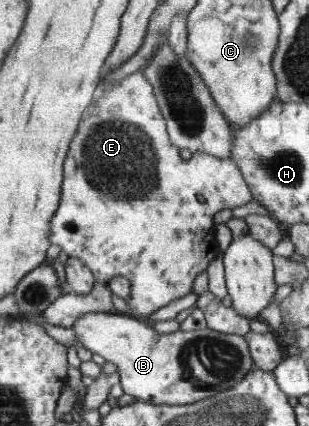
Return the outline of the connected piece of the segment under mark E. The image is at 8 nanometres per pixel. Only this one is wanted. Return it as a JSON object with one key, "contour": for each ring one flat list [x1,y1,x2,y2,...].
{"contour":[[143,71,133,73,120,82,108,84,105,80,101,82,100,90,94,97,92,106,86,111,84,119,80,122,79,134,75,136,71,144,71,152,67,162,64,162,64,183,62,184,62,199,60,207,52,220,51,241,58,244,68,256,80,258,95,274,97,284,109,284,111,278,116,276,125,277,130,283,130,297,127,300,129,313,134,316,150,317,161,308,192,294,195,277,217,258,217,255,224,253,216,239,215,214,221,210,234,209,238,206,245,206,254,200,252,189,248,181,244,179,244,173,240,165,232,158,222,159,207,153,192,154,188,160,183,160,179,154,179,147,172,143,168,131,168,122,161,110,156,95,156,88,151,81,145,77]]}

